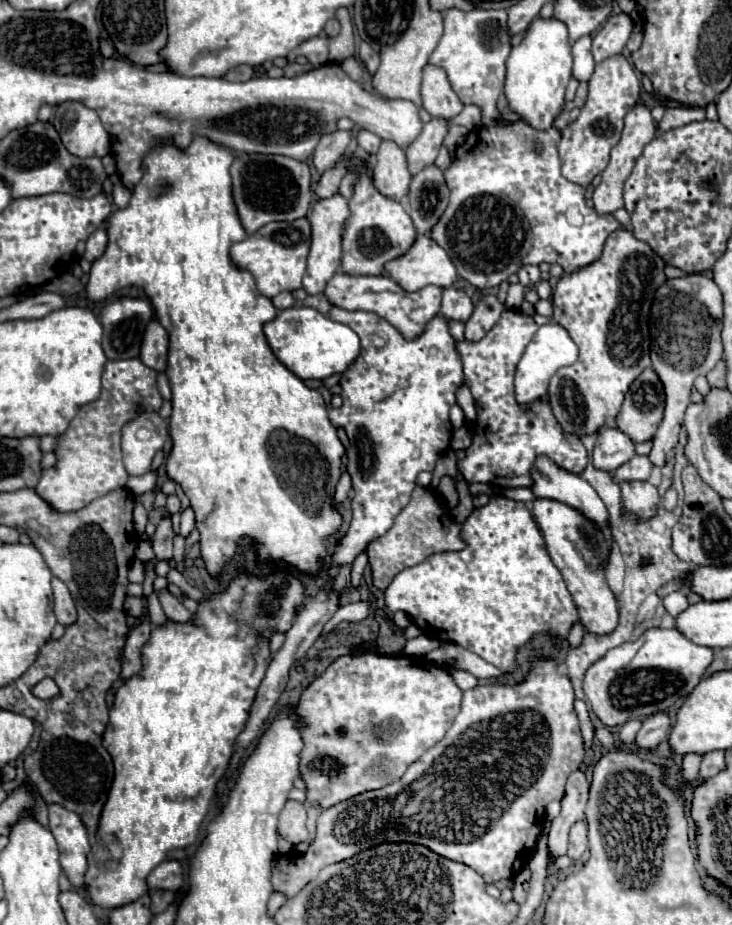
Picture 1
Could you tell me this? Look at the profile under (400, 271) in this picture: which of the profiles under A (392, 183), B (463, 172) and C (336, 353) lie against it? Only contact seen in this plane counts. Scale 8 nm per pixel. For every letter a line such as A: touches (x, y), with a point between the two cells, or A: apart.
A: apart
B: touches (447, 255)
C: apart

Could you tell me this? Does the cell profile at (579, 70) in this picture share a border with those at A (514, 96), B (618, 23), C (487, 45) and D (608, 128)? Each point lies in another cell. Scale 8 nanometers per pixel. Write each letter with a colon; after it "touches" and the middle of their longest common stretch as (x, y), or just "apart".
A: touches (572, 60)
B: touches (592, 51)
C: apart
D: touches (592, 72)

